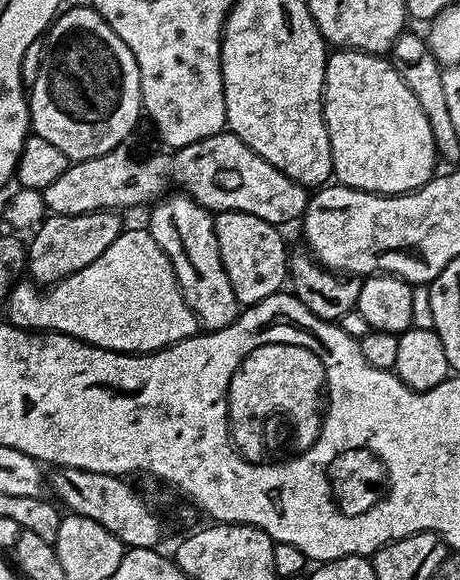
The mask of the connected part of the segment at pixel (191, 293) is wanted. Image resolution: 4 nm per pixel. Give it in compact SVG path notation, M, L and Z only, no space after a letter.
M175 194L161 198L151 208L152 216L146 223L146 230L152 234L154 241L158 241L162 253L166 253L176 274L182 297L186 305L190 305L197 324L204 331L226 329L235 321L242 308L234 297L234 289L230 289L230 277L226 277L226 269L218 253L213 212L198 205L189 195Z

